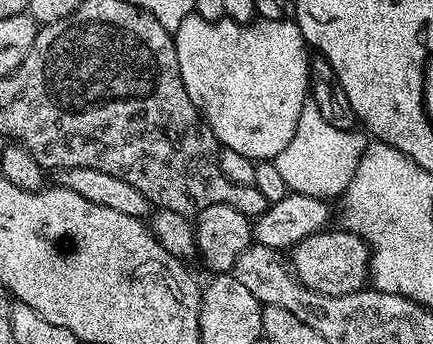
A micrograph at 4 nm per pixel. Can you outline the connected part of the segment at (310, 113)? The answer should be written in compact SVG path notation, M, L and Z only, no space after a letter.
M306 100L303 112L299 112L295 136L291 136L291 144L287 144L283 152L279 152L275 163L283 176L283 184L288 186L292 193L333 200L336 194L337 197L344 195L351 184L355 168L359 168L359 160L363 160L366 145L366 135L360 129L344 130L327 124L317 105Z

